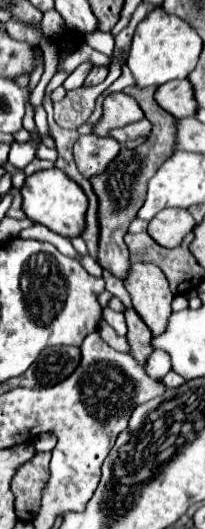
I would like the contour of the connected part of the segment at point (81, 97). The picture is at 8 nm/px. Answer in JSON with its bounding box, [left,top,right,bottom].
[54,59,120,129]

